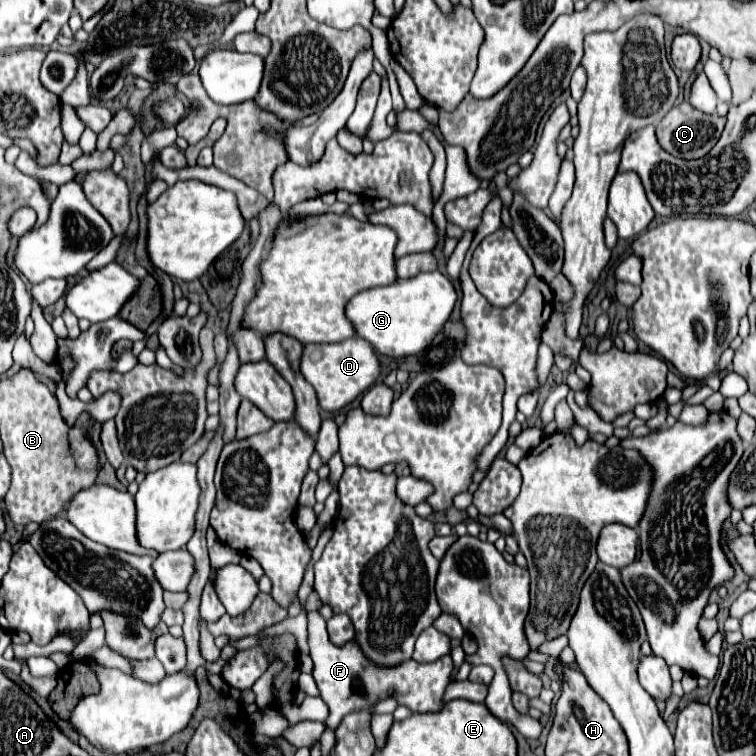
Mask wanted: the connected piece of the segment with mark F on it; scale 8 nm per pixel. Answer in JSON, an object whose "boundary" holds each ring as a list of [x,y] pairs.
{"boundary":[[[319,611],[308,613],[308,643],[310,643],[310,657],[314,661],[314,679],[320,689],[320,697],[330,707],[330,715],[324,721],[328,729],[336,729],[342,717],[356,709],[366,709],[370,703],[376,703],[388,695],[396,695],[400,705],[410,707],[414,713],[432,713],[440,711],[442,707],[442,695],[446,685],[452,681],[452,659],[450,655],[440,657],[432,663],[416,663],[406,661],[404,665],[398,665],[398,669],[380,669],[372,667],[372,663],[360,653],[360,647],[356,641],[350,641],[342,647],[332,645],[328,639],[327,624]]]}

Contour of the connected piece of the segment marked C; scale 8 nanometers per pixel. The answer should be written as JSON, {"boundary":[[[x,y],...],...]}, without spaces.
{"boundary":[[[682,101],[656,125],[656,139],[658,139],[660,147],[674,157],[700,159],[716,145],[716,141],[720,139],[720,133],[724,129],[724,123],[726,123],[724,117],[720,117],[716,113],[714,115],[698,113],[696,109],[692,109],[692,105],[688,105],[688,101]]]}

